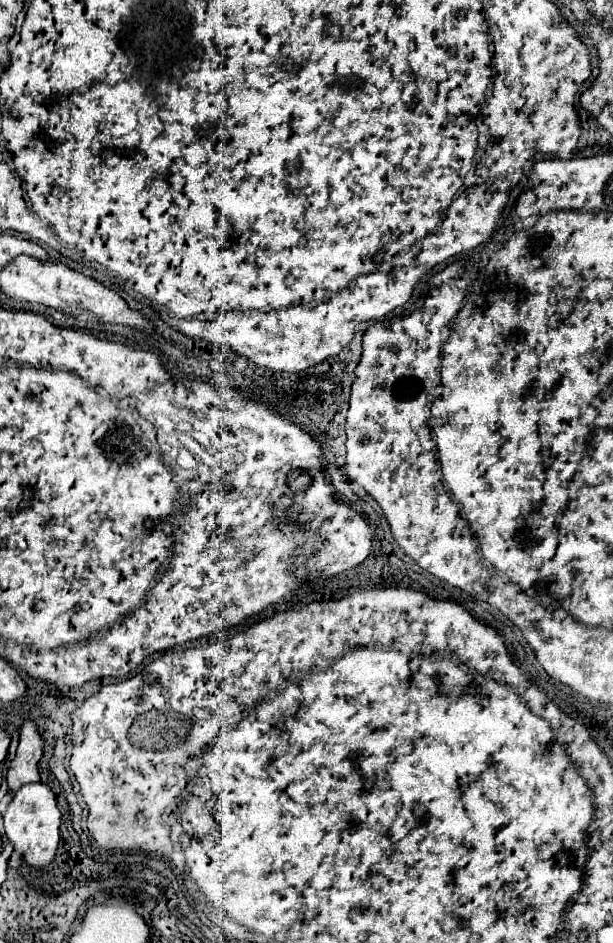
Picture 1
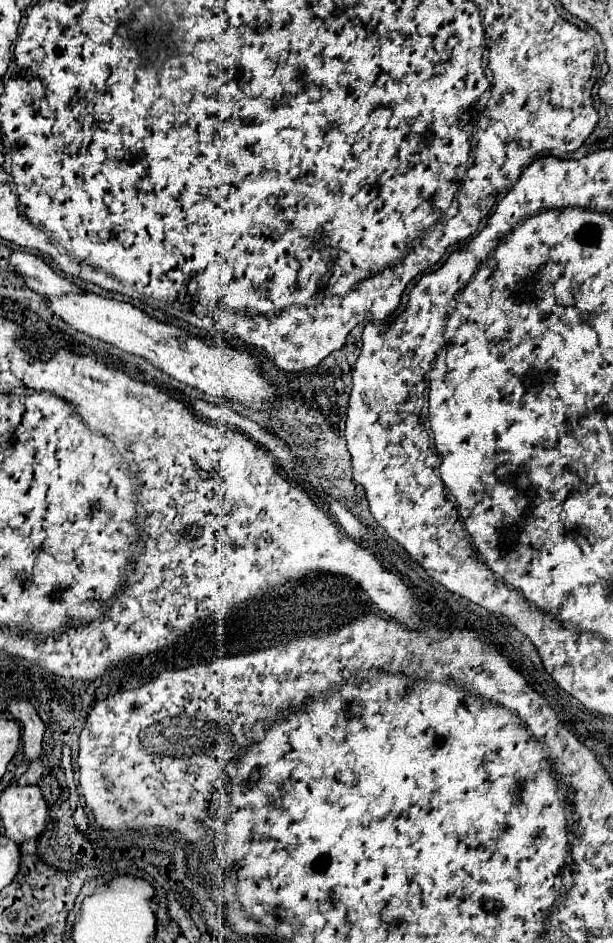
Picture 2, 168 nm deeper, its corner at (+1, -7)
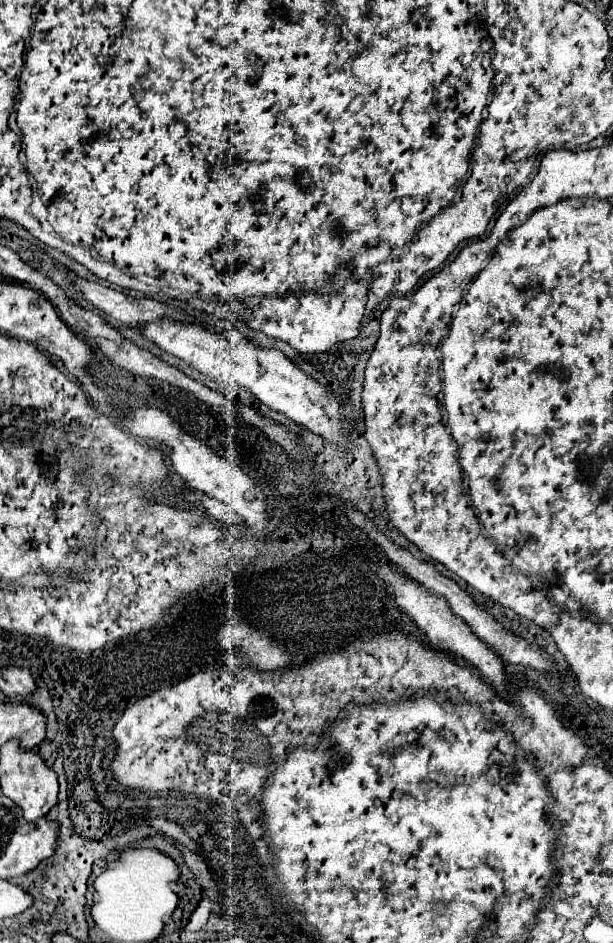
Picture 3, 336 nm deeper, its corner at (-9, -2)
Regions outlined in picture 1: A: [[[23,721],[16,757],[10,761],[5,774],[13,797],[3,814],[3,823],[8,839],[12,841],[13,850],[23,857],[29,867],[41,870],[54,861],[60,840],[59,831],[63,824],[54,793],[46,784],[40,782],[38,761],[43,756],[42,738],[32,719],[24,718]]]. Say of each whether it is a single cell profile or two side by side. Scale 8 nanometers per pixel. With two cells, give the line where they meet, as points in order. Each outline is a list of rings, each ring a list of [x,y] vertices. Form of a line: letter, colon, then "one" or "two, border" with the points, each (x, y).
A: two, border (39, 782), (21, 785), (12, 793)

